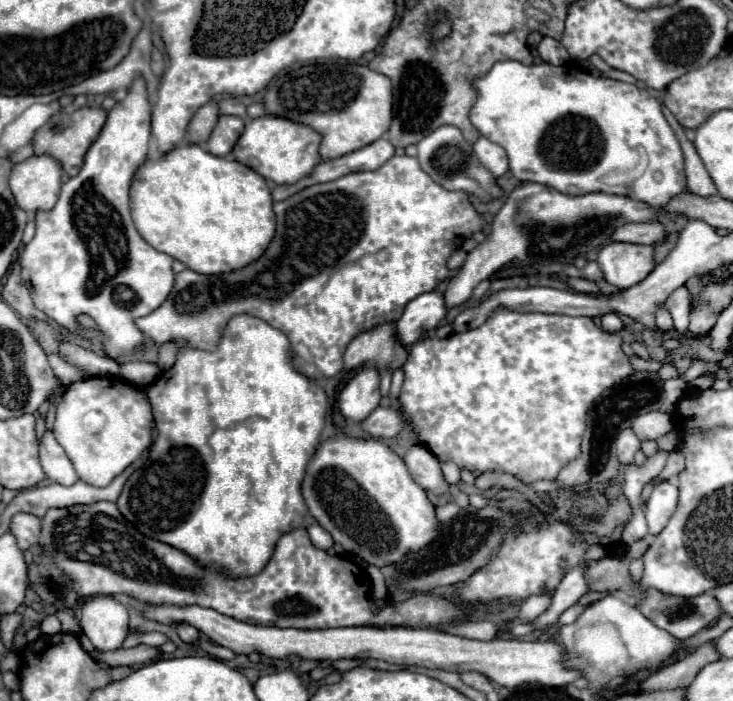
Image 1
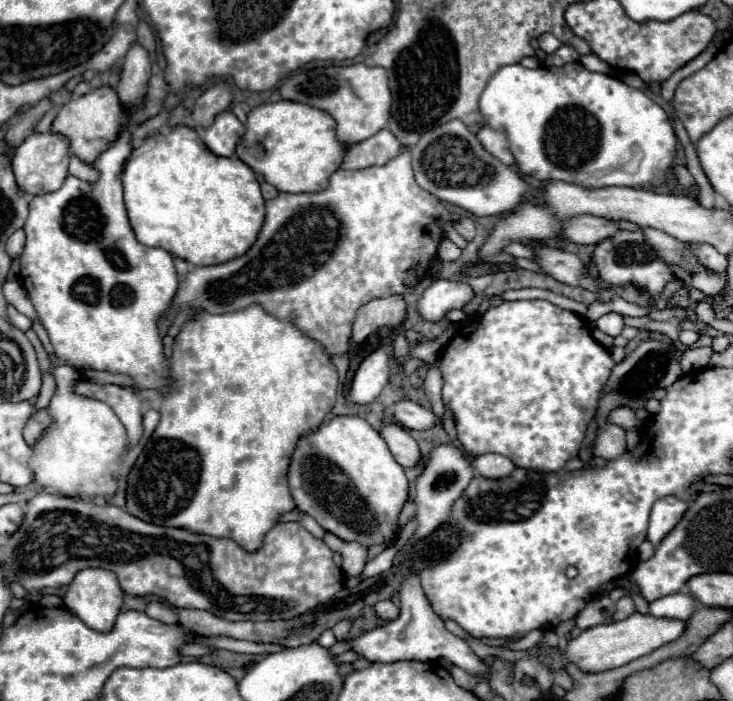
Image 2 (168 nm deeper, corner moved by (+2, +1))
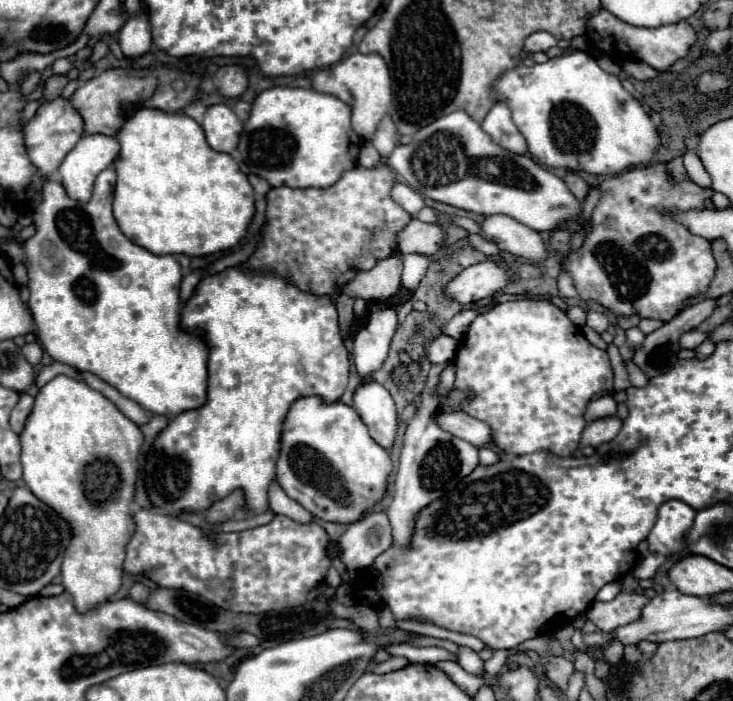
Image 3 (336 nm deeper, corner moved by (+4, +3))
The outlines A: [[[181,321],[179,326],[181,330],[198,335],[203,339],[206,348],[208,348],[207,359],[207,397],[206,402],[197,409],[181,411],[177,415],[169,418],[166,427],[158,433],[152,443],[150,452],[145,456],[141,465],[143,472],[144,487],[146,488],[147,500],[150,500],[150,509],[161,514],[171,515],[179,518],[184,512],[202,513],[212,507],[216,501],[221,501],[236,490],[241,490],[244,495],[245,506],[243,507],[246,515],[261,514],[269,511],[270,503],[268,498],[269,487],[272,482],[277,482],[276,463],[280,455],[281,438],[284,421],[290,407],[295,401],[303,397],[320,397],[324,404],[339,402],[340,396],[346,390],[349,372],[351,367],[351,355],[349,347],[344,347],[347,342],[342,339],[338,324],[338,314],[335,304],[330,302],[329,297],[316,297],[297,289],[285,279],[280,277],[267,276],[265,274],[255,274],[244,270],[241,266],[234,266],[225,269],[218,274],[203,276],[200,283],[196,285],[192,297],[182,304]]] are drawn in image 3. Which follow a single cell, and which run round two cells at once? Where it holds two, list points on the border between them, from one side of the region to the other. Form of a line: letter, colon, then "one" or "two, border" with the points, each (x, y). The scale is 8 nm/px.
A: one

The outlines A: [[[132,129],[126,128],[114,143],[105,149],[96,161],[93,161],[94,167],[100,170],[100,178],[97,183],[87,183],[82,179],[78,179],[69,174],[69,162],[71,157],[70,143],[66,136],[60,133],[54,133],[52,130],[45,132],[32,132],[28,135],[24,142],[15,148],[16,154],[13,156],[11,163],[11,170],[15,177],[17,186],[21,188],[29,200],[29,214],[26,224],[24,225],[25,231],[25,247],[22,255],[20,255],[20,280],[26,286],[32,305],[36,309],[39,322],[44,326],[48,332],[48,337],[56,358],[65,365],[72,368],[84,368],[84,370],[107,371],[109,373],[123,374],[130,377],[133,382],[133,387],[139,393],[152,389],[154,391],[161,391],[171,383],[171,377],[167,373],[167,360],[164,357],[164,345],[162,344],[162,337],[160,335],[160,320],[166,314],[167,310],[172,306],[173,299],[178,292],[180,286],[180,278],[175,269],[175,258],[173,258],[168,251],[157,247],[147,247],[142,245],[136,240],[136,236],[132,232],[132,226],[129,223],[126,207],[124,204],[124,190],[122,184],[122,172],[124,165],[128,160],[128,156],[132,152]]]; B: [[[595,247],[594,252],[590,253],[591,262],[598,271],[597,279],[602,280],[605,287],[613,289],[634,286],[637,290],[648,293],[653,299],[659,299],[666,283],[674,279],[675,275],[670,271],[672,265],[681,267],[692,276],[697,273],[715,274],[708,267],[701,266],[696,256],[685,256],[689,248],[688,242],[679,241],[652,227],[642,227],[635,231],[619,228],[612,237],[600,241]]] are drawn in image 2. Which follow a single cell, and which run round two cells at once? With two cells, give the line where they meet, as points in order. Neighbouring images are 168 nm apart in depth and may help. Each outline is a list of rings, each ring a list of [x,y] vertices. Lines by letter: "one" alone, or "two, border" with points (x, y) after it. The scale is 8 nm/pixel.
A: two, border (68, 173), (57, 189), (28, 197)
B: one

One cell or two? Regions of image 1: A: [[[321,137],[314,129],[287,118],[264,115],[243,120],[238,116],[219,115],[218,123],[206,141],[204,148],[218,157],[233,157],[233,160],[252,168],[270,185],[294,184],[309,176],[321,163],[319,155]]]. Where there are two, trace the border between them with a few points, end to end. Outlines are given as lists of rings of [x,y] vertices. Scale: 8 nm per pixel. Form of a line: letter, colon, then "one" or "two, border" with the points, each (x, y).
A: two, border (246, 120), (242, 133), (232, 147), (230, 155)

